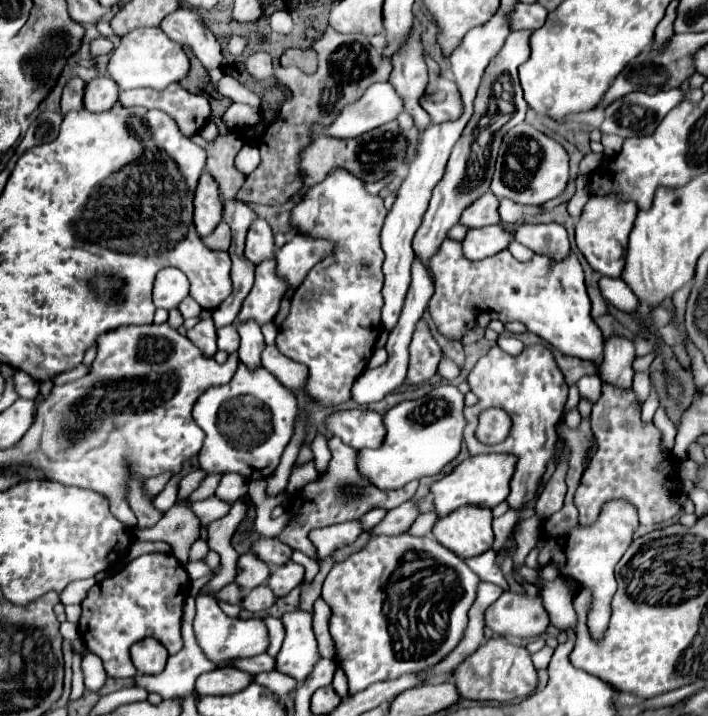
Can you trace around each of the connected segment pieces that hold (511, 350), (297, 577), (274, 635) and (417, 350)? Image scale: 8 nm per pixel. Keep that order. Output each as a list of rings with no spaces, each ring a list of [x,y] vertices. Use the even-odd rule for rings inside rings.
[[[515,336],[500,337],[497,341],[497,345],[503,351],[512,356],[519,355],[525,347],[523,342],[520,341],[518,338],[515,338]]]
[[[287,562],[285,566],[279,566],[271,572],[271,576],[267,578],[267,586],[279,598],[289,594],[295,586],[299,586],[303,582],[303,574],[305,574],[305,568],[301,564]]]
[[[265,618],[263,622],[265,622],[267,632],[269,632],[269,648],[267,648],[267,654],[269,654],[269,656],[275,656],[277,650],[281,648],[281,642],[283,642],[285,630],[283,630],[283,626],[281,626],[281,620]]]
[[[419,320],[409,344],[409,370],[407,384],[421,384],[429,380],[437,372],[437,364],[441,358],[441,348],[435,342],[425,320]]]

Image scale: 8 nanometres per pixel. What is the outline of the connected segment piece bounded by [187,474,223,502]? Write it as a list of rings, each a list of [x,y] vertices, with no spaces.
[[[211,474],[211,476],[207,476],[207,478],[203,480],[203,484],[201,484],[187,500],[195,502],[195,500],[205,500],[205,498],[213,496],[215,490],[217,490],[217,486],[219,486],[219,482],[221,482],[222,476],[223,474]]]

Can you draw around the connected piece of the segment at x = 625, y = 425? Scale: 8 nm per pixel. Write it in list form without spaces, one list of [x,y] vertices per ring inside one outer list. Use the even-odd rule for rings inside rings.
[[[603,382],[601,396],[593,404],[591,428],[597,440],[597,452],[575,492],[575,506],[581,524],[591,524],[597,518],[601,504],[611,498],[631,500],[639,510],[639,522],[645,526],[667,522],[681,514],[681,506],[675,500],[679,494],[675,476],[659,470],[659,464],[669,462],[671,454],[661,448],[661,432],[657,426],[641,420],[641,404],[633,388]]]

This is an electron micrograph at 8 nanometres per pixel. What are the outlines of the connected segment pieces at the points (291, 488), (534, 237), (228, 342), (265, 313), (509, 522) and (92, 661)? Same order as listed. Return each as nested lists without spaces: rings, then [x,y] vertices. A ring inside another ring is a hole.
[[[309,462],[301,468],[293,468],[291,470],[291,476],[289,476],[289,486],[287,486],[287,494],[289,496],[295,496],[297,492],[301,492],[307,484],[315,482],[317,480],[317,470],[315,470],[315,464]]]
[[[521,224],[515,230],[515,240],[531,248],[535,254],[561,260],[569,254],[567,230],[561,224]]]
[[[233,324],[217,330],[217,348],[225,350],[227,354],[237,350],[237,330],[233,330]]]
[[[267,258],[257,264],[253,290],[249,292],[249,298],[241,306],[241,320],[253,318],[263,324],[265,320],[269,322],[275,318],[279,302],[287,291],[287,285],[277,276],[273,276],[273,270],[275,270],[273,258]]]
[[[523,508],[523,510],[507,510],[503,516],[495,518],[493,520],[493,532],[495,532],[493,550],[499,550],[507,542],[507,536],[513,532],[515,524],[529,518],[529,516],[533,516],[533,510],[531,508]]]
[[[91,650],[85,652],[85,658],[81,660],[81,670],[83,670],[85,688],[97,692],[97,690],[103,686],[107,674],[105,674],[105,670],[103,670],[103,666],[101,666],[101,660],[99,660]]]

